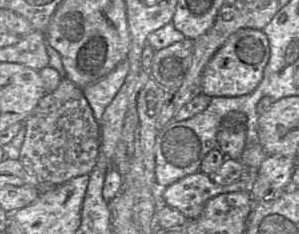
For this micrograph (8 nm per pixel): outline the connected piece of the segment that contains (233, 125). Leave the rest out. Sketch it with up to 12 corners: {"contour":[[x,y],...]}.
{"contour":[[227,113],[217,133],[217,148],[239,161],[246,146],[247,117]]}

